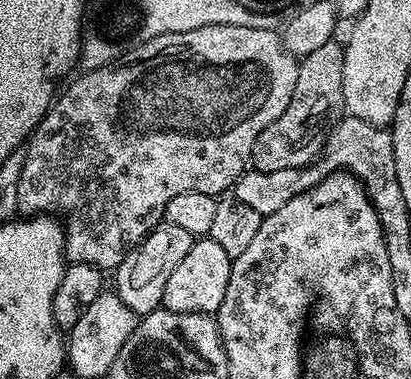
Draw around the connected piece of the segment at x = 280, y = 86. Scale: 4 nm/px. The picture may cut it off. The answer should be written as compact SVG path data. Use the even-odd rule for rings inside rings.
M205 26L192 32L161 34L152 40L138 44L135 50L127 49L122 57L104 67L86 70L66 91L57 95L56 101L34 130L24 150L20 184L18 185L18 210L26 216L57 216L64 220L66 231L66 257L71 263L84 262L106 272L117 268L126 255L165 219L168 200L180 196L180 192L199 190L205 194L222 196L246 173L251 165L252 144L256 136L288 108L292 92L296 88L299 59L286 50L281 37L274 30L244 28L243 26Z

